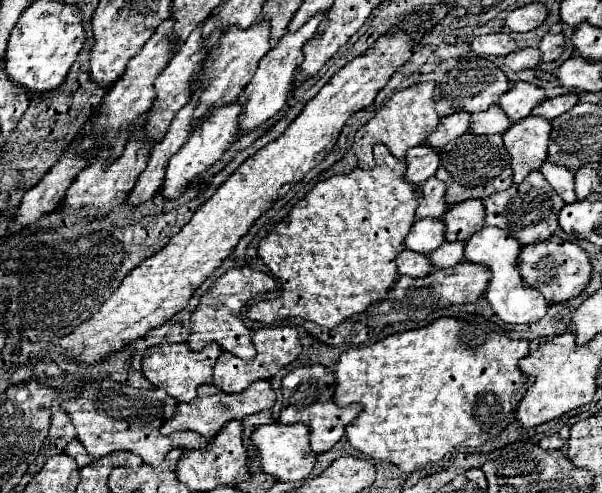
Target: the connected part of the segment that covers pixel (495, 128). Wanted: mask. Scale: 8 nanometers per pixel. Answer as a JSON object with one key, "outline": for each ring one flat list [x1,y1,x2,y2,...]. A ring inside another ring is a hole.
{"outline":[[491,104,491,108,487,108,485,112,471,114,469,132,473,132,473,134,503,134,503,132,507,132,509,126,511,126,511,120,505,116,505,112,497,104]]}

